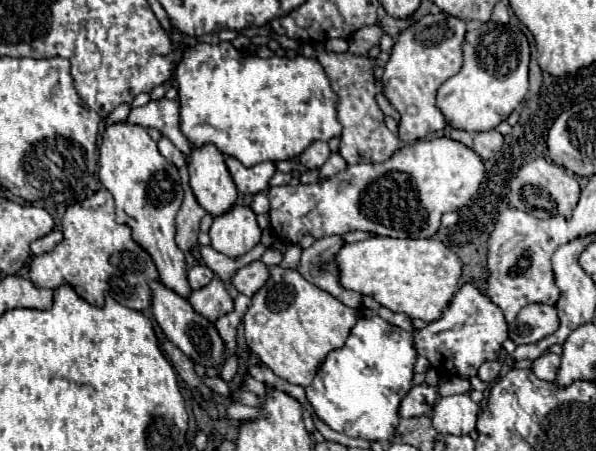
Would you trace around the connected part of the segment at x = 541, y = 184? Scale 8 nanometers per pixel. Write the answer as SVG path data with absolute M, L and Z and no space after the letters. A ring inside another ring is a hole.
M535 158L519 168L517 176L509 182L509 202L513 208L523 210L535 218L551 218L557 214L569 216L579 202L579 182L573 172L545 160Z

